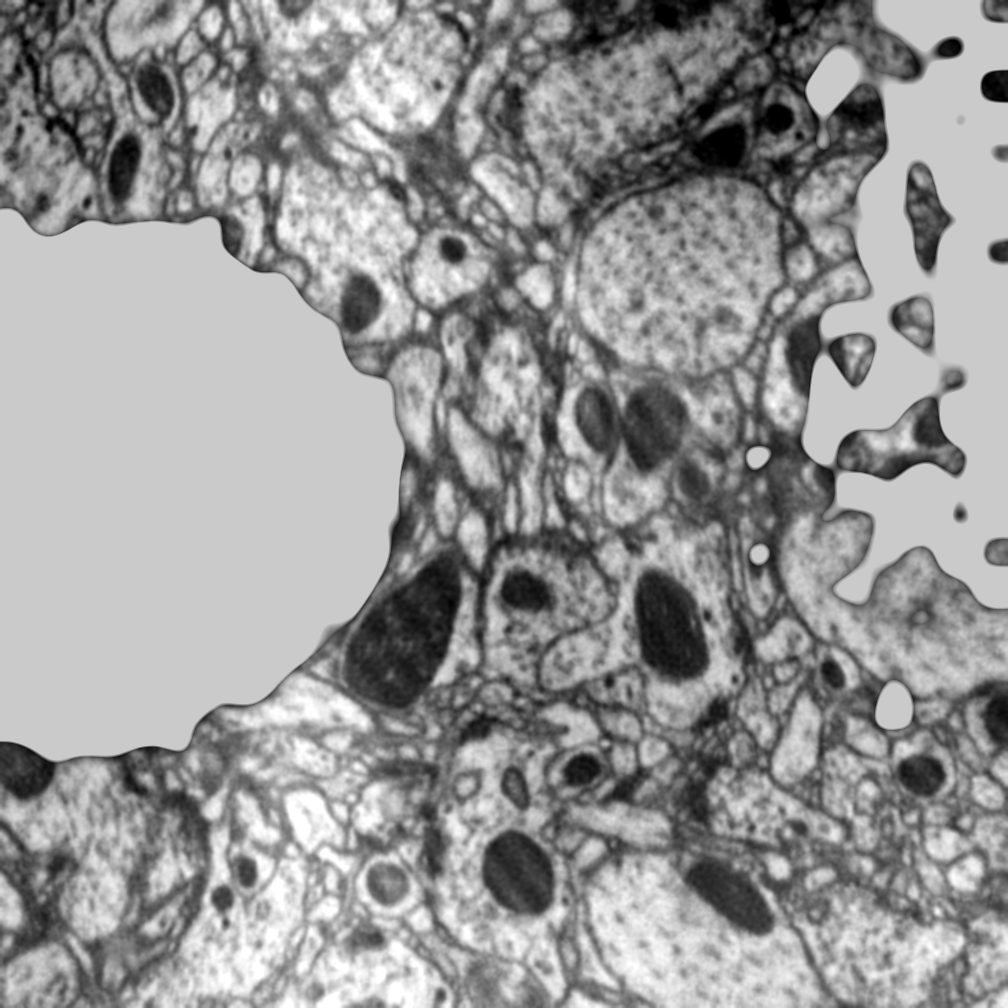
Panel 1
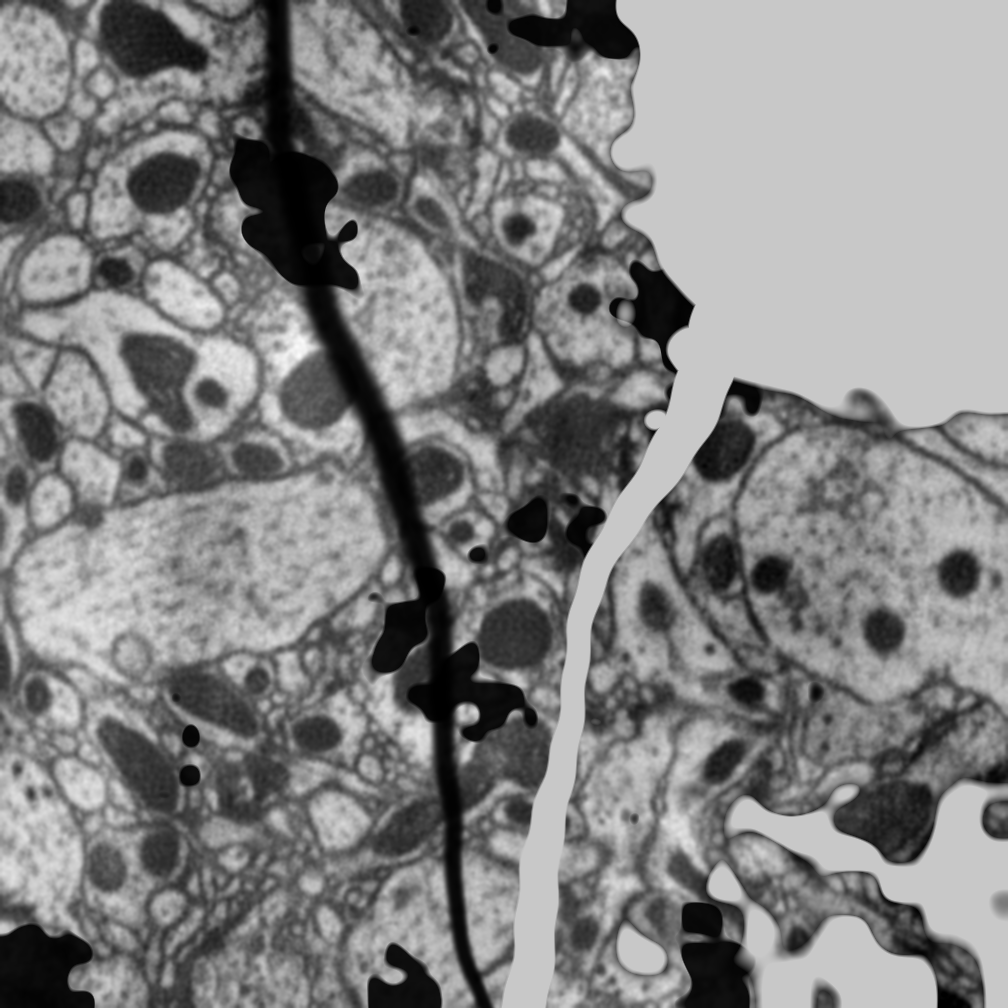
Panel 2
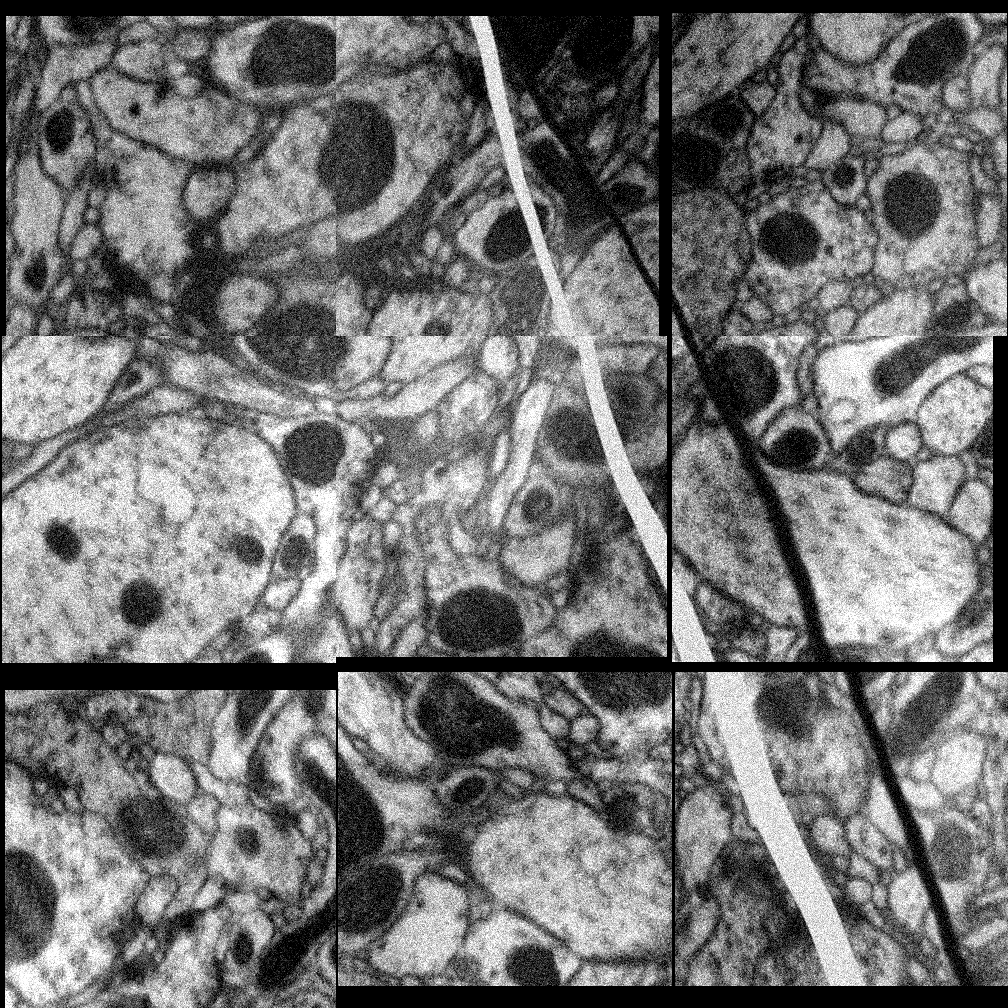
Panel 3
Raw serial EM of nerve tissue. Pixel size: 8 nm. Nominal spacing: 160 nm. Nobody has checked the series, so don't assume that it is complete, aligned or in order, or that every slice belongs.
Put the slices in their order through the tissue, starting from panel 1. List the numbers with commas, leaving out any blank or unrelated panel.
1, 2, 3

